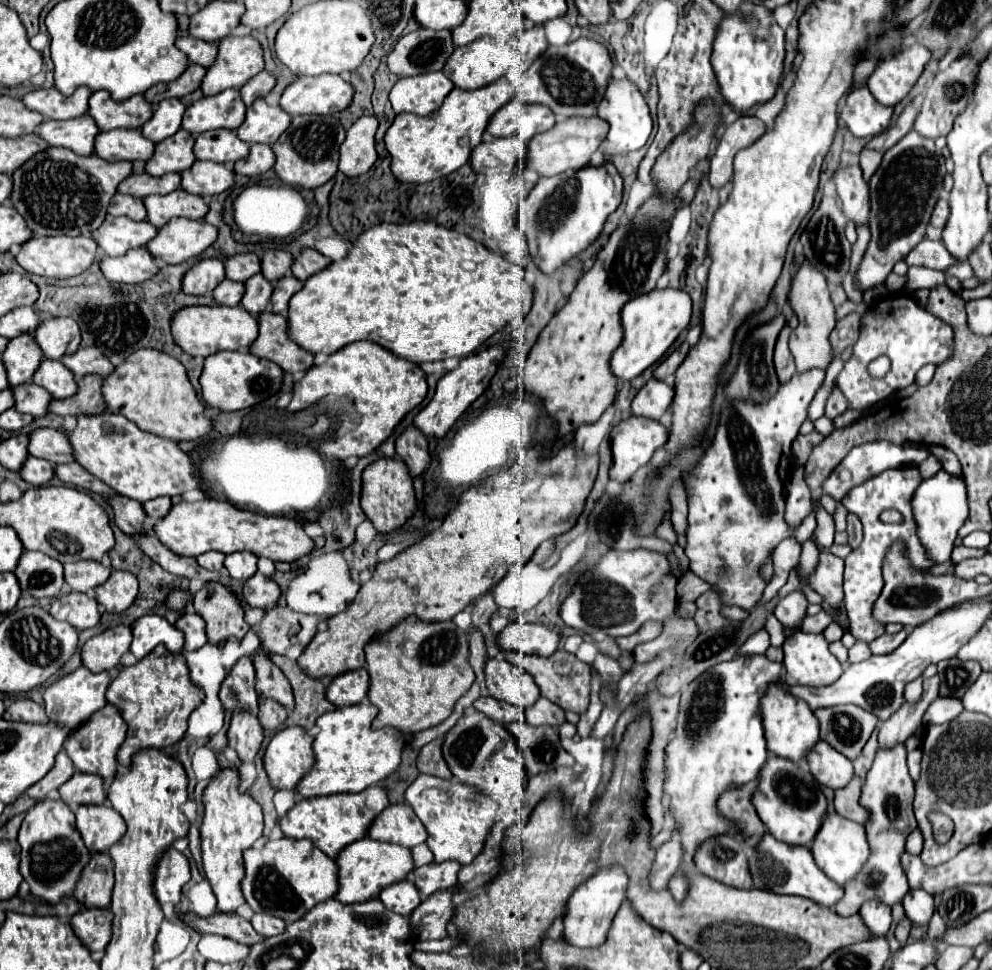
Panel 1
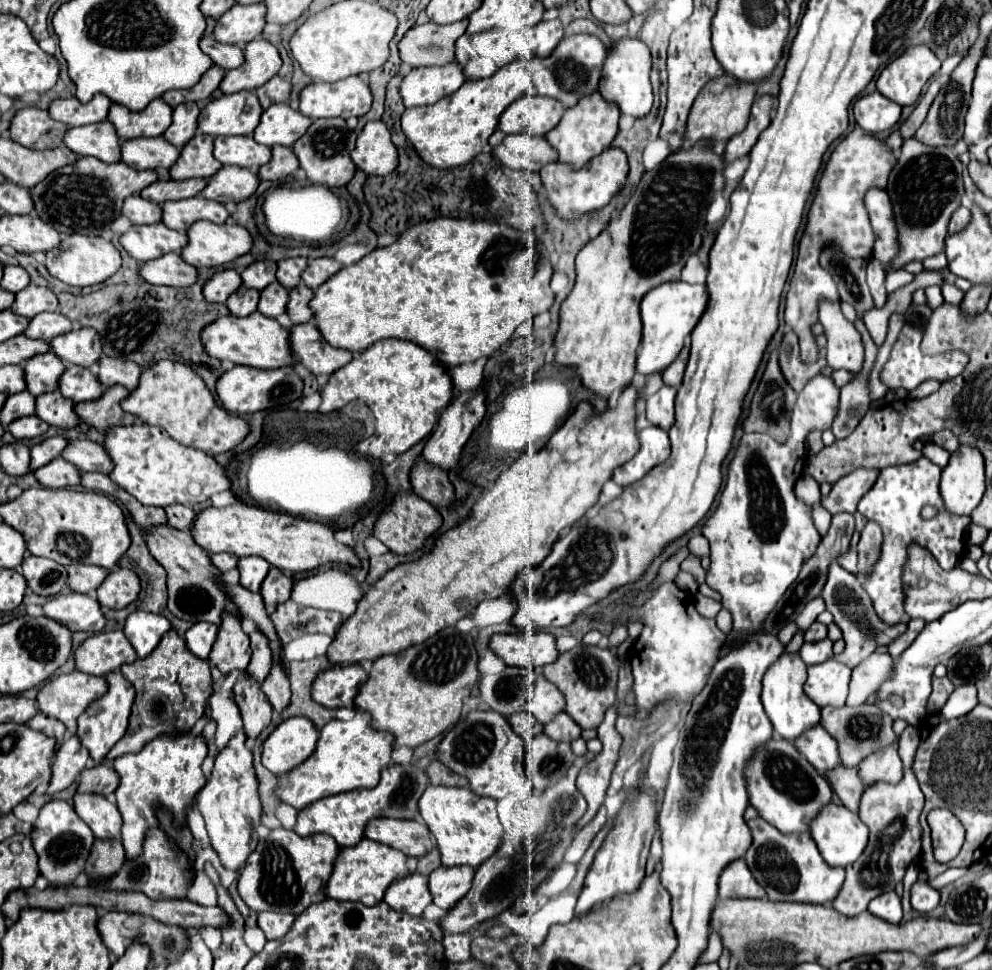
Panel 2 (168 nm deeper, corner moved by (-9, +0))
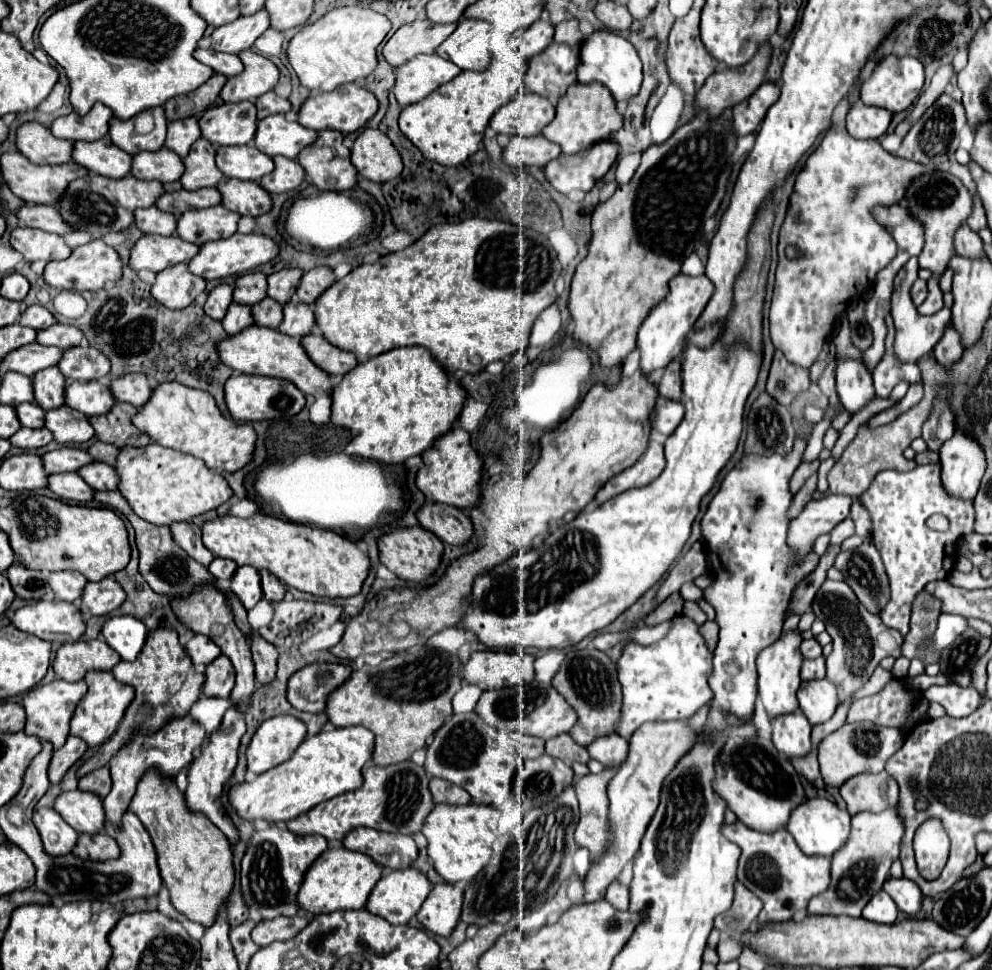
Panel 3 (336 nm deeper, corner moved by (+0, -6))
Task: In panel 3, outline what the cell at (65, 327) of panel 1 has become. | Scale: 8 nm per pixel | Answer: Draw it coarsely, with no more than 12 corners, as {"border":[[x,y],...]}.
{"border":[[91,346],[63,350],[59,370],[67,380],[109,374],[109,360]]}

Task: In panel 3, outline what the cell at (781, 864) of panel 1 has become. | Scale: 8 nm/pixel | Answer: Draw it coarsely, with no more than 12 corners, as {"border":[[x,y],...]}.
{"border":[[723,826],[741,848],[737,880],[761,898],[759,924],[791,920],[831,884],[783,828]]}

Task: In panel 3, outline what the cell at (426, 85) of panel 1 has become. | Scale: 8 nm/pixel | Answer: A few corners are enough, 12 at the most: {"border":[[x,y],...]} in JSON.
{"border":[[437,54],[397,68],[393,86],[405,108],[461,70]]}

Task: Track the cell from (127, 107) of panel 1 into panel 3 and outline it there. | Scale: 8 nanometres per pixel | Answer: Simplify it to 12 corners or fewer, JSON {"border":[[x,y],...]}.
{"border":[[163,108],[151,110],[155,130],[137,134],[133,120],[111,118],[109,138],[127,154],[159,150],[165,142]]}

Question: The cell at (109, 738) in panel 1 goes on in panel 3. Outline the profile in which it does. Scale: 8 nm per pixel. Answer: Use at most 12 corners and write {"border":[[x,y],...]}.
{"border":[[87,672],[71,734],[105,744],[133,700],[113,672]]}

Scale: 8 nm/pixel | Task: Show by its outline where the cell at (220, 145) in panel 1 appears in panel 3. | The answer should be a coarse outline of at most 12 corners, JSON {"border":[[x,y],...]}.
{"border":[[253,144],[217,146],[217,168],[259,182],[273,160]]}

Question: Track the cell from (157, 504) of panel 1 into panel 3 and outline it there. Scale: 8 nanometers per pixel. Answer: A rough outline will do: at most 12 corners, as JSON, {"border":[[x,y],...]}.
{"border":[[193,522],[169,526],[173,540],[199,564],[215,556],[201,542]]}

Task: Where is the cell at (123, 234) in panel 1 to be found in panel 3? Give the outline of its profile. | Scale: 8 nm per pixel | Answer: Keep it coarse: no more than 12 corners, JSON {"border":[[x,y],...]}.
{"border":[[143,234],[129,268],[161,272],[187,262],[197,244],[179,236]]}

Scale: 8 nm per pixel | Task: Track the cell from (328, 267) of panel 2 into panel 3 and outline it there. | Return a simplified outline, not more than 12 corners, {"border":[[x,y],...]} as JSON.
{"border":[[329,266],[303,274],[297,298],[313,304],[331,284],[335,274]]}

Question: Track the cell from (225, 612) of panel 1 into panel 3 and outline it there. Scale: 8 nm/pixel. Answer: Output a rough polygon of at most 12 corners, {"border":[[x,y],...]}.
{"border":[[227,656],[215,658],[205,670],[203,692],[229,698],[235,668]]}

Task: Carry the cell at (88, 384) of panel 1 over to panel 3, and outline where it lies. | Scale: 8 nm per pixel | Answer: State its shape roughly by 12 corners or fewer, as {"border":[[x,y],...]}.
{"border":[[115,402],[109,414],[91,416],[97,440],[117,448],[147,446],[151,438],[133,426],[137,412]]}

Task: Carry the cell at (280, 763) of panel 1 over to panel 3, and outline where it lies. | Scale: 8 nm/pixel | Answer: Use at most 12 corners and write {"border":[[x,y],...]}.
{"border":[[295,716],[259,726],[247,748],[247,772],[287,762],[307,736]]}

